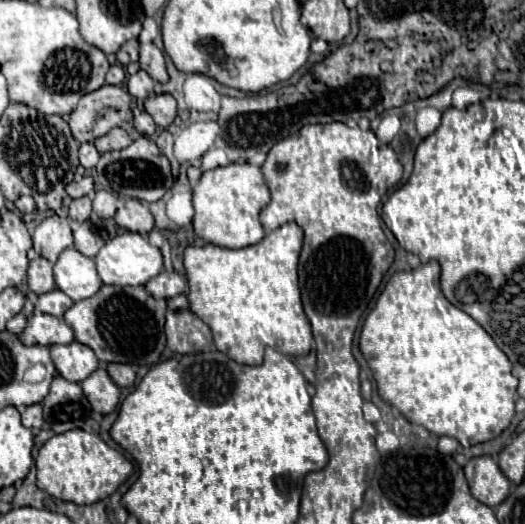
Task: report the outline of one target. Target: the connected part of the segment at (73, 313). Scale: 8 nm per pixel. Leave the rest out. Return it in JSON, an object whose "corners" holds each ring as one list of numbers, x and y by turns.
{"corners":[[101,286,91,298,75,302,65,312,65,322,73,328,75,340,89,346,101,362,145,364,159,360,165,348,165,300,155,300,145,286]]}

